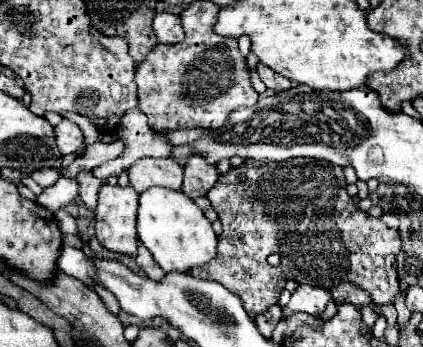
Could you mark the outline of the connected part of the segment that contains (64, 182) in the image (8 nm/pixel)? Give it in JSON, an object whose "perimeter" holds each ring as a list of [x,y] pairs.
{"perimeter":[[[59,177],[59,181],[45,189],[39,197],[37,197],[37,203],[49,211],[57,211],[61,207],[65,207],[67,203],[71,203],[77,195],[77,181],[75,179],[67,179],[67,177]]]}

